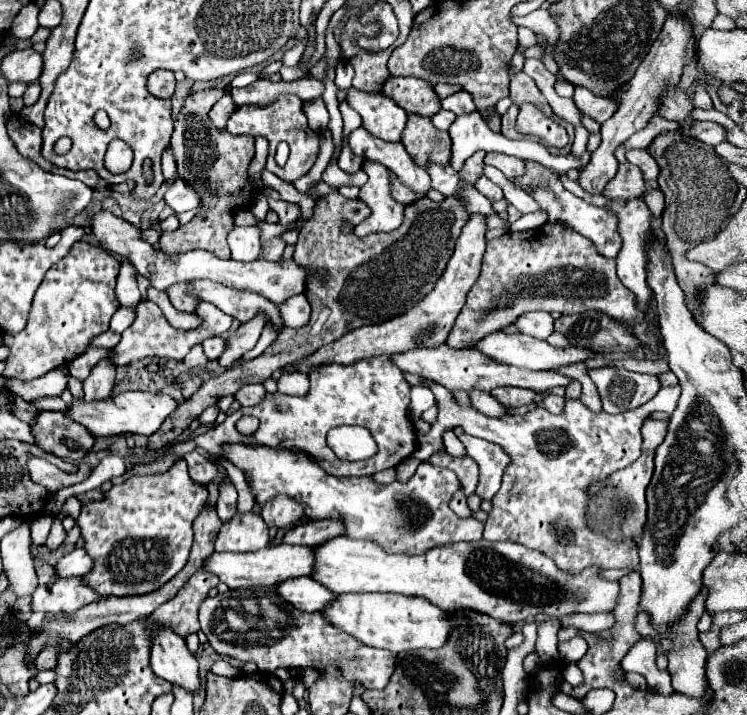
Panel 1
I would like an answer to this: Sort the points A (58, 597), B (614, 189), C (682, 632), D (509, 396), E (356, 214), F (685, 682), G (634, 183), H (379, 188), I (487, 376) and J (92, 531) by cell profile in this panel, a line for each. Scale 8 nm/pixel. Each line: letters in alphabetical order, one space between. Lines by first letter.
A
B G
C F
D
E
H
I
J

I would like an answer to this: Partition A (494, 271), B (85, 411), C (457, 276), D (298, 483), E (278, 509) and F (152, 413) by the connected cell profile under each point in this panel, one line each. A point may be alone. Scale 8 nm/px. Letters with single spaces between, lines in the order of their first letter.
A
B F
C
D
E

